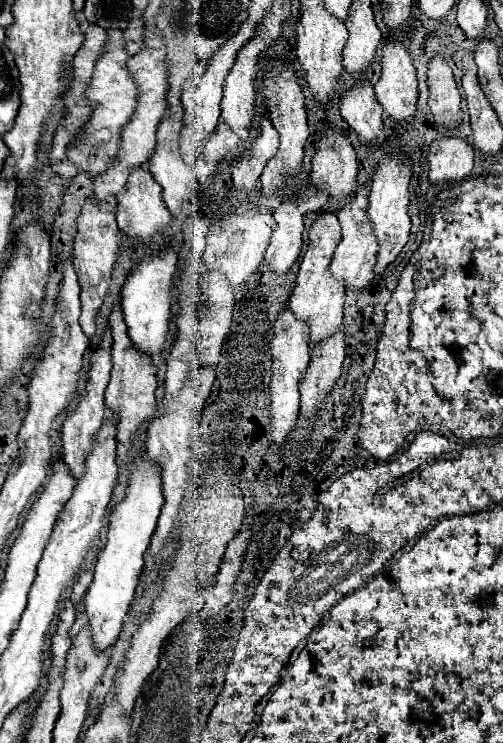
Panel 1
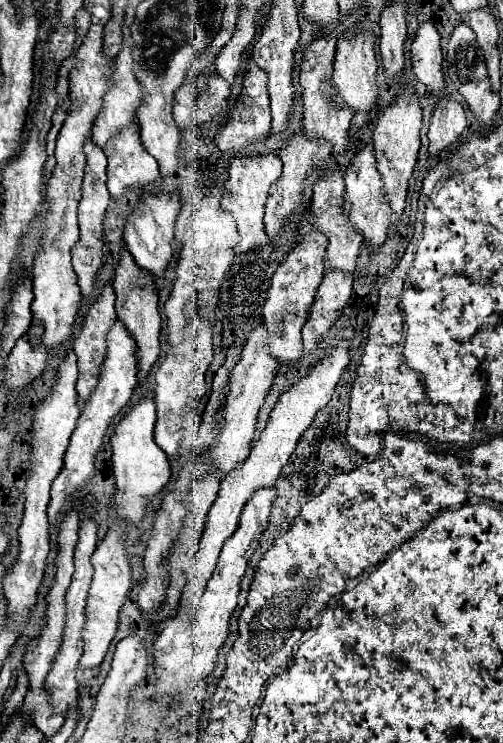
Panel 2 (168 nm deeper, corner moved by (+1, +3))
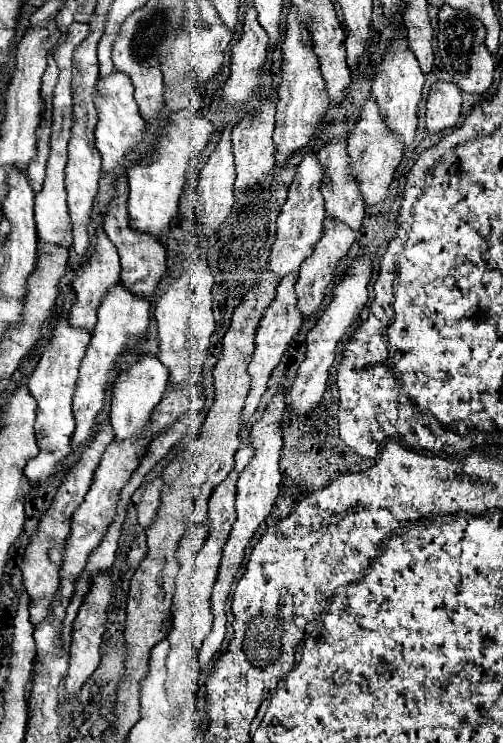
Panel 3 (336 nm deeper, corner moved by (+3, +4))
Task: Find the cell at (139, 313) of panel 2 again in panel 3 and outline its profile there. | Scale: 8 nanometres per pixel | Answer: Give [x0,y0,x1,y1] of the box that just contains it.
[103,179,167,301]

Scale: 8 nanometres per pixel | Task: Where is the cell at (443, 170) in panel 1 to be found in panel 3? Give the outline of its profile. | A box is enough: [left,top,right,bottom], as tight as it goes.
[425,81,461,133]

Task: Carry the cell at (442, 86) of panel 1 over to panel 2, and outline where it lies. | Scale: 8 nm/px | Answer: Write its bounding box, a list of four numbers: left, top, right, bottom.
[411,22,443,90]

